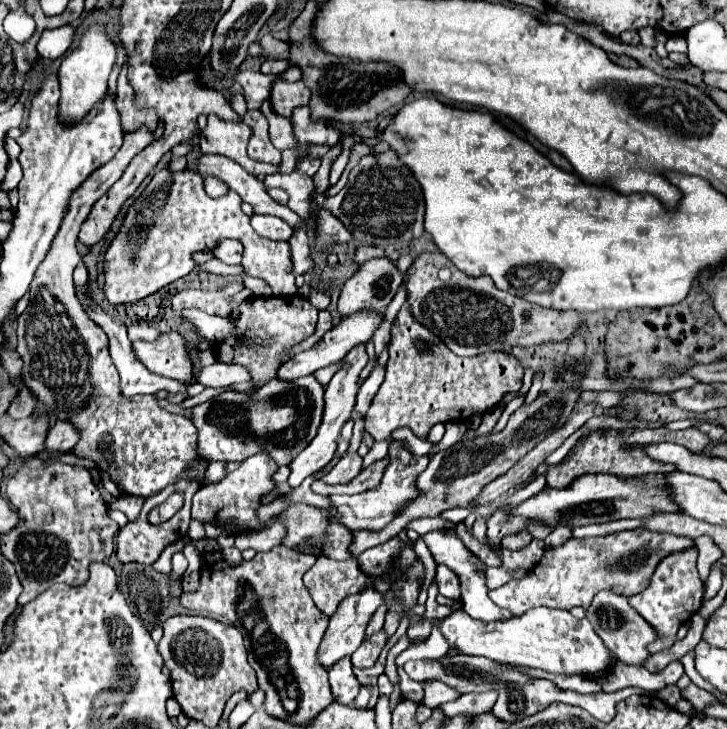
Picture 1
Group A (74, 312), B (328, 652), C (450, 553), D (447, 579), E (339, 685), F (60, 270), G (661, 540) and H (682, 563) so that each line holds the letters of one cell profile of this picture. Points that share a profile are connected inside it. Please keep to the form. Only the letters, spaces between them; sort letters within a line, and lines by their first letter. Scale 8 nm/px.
A F
B
C
D
E
G
H

